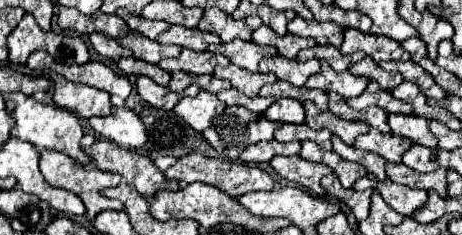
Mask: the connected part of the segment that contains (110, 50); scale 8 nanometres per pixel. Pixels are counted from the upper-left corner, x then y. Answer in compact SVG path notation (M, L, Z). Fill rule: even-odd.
M91 33L91 35L89 35L89 41L91 41L93 49L95 49L99 55L107 57L107 59L119 61L121 57L131 57L131 51L129 51L129 49L121 47L121 45L119 45L115 39L111 39L111 37L103 37L103 33Z

